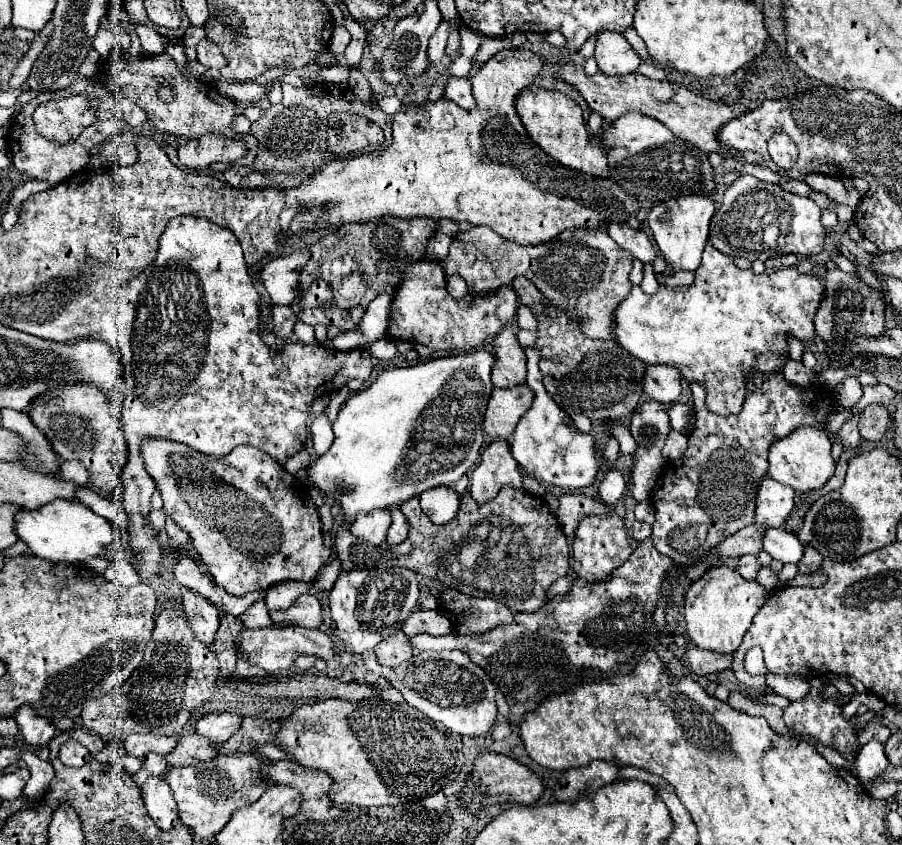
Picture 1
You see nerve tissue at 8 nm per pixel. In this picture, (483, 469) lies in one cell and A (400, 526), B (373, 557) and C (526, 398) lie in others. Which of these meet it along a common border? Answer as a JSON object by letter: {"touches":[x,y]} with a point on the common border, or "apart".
{"A":"apart","B":{"touches":[494,496]},"C":{"touches":[501,438]}}

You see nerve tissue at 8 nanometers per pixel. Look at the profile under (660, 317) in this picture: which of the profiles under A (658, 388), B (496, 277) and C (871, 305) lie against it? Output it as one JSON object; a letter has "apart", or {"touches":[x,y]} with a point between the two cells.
{"A":{"touches":[669,363]},"B":{"touches":[613,313]},"C":{"touches":[817,309]}}

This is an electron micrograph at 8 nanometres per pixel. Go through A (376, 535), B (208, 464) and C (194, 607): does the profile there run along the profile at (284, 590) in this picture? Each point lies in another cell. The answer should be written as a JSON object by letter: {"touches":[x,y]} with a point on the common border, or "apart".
{"A":"apart","B":{"touches":[292,579]},"C":"apart"}

